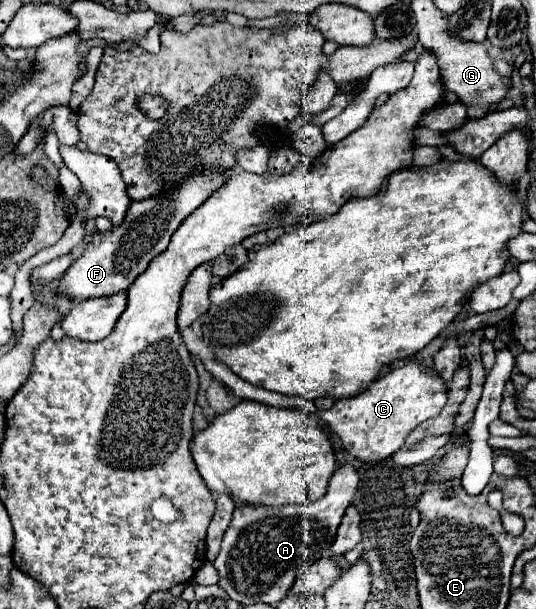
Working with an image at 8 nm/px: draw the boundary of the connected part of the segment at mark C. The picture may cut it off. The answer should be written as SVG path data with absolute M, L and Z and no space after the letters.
M424 361L424 363L406 363L404 367L392 369L384 377L378 377L376 381L372 381L366 391L362 391L354 397L338 399L332 409L320 411L318 415L340 437L344 449L350 455L354 455L356 459L360 459L364 463L376 463L376 461L382 461L382 459L394 455L404 445L404 441L406 441L406 437L412 429L416 429L420 423L424 423L426 419L430 419L430 417L434 417L442 411L442 407L446 403L446 391L448 389L446 389L444 381L438 375L434 375L428 361Z

